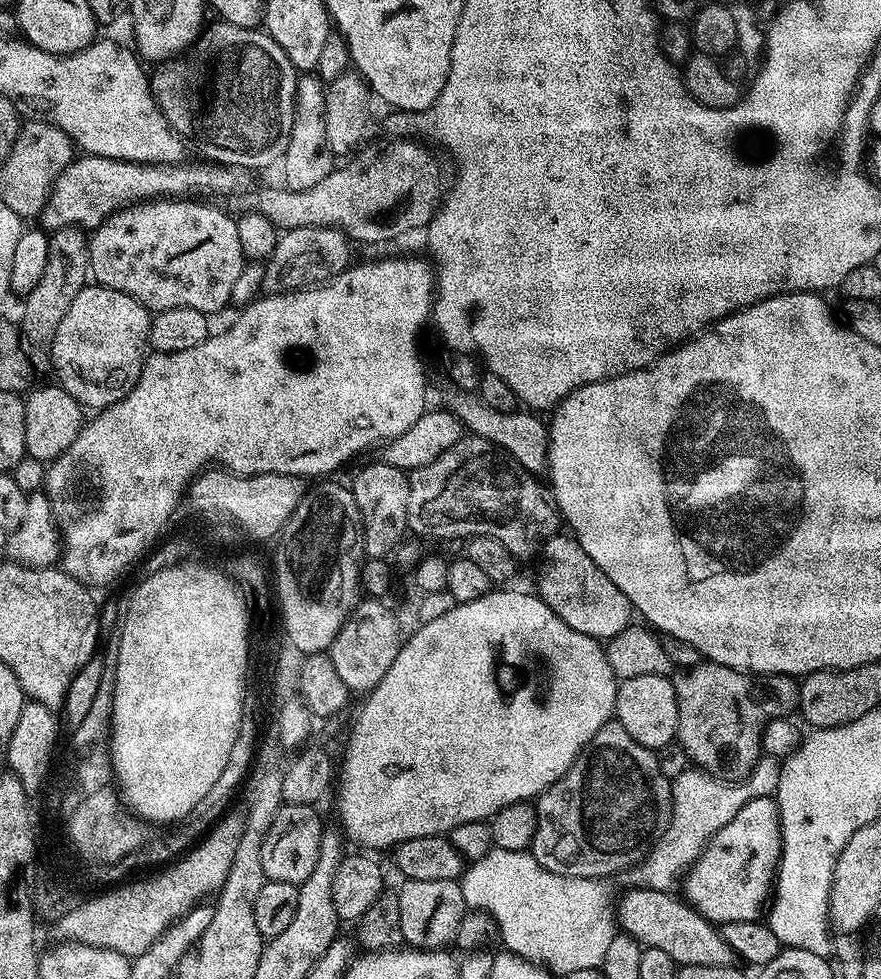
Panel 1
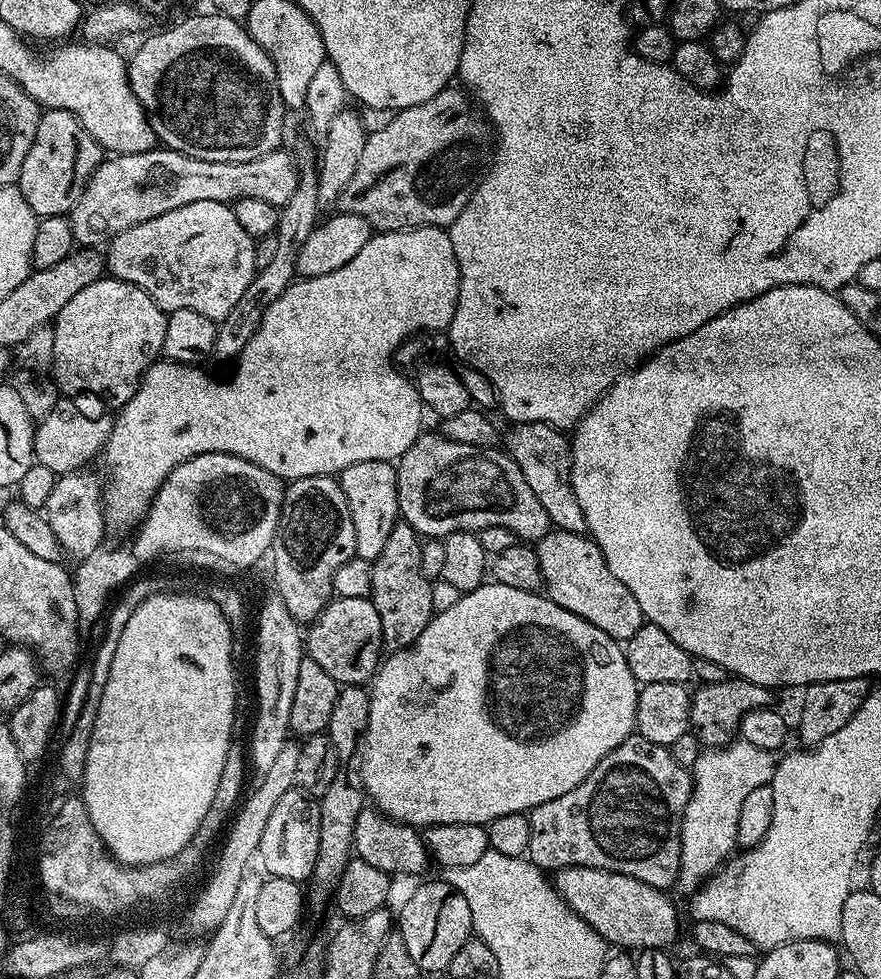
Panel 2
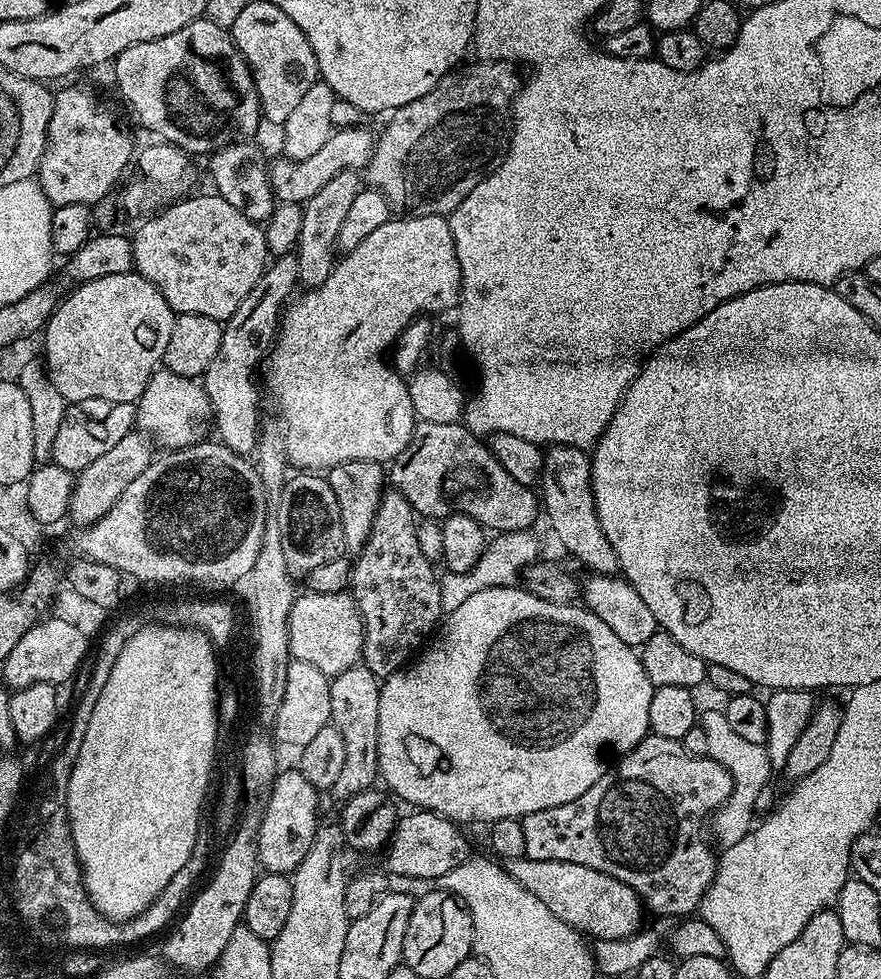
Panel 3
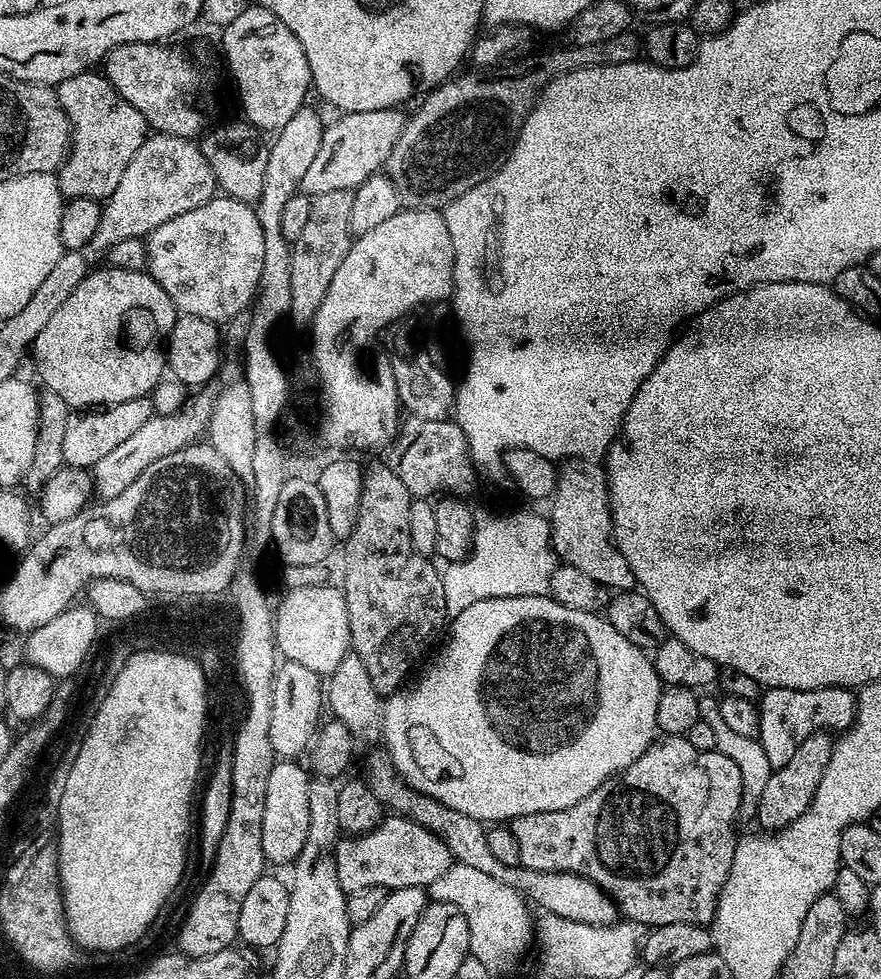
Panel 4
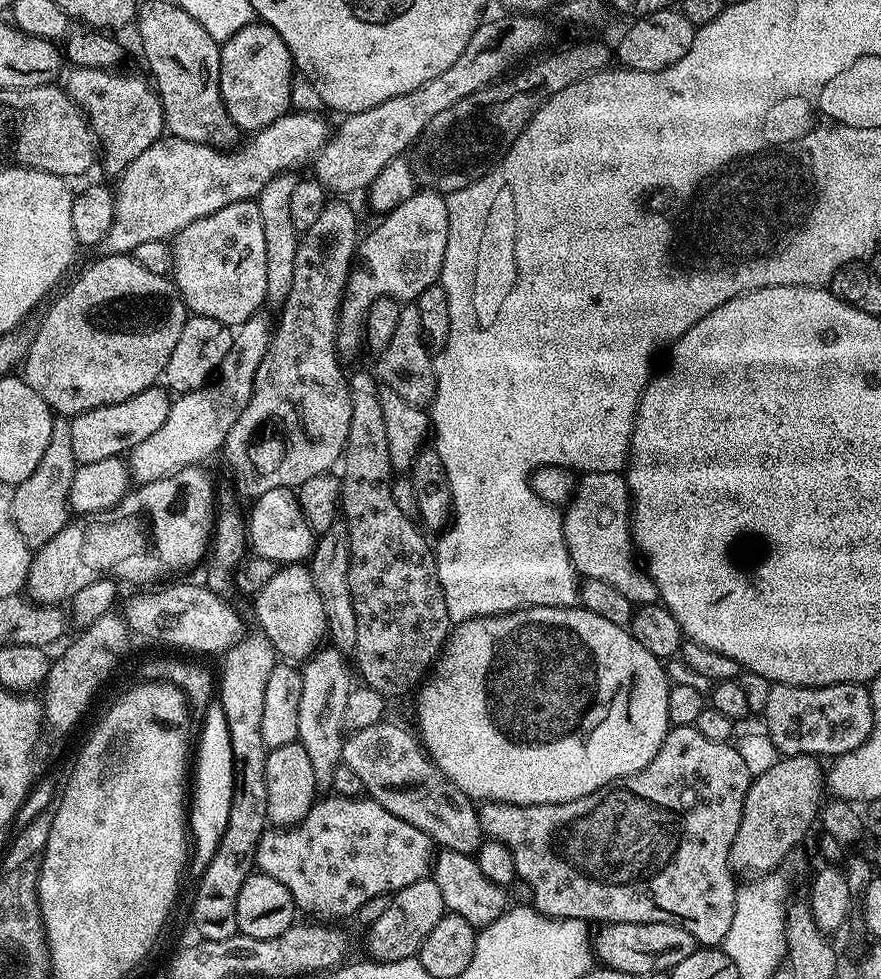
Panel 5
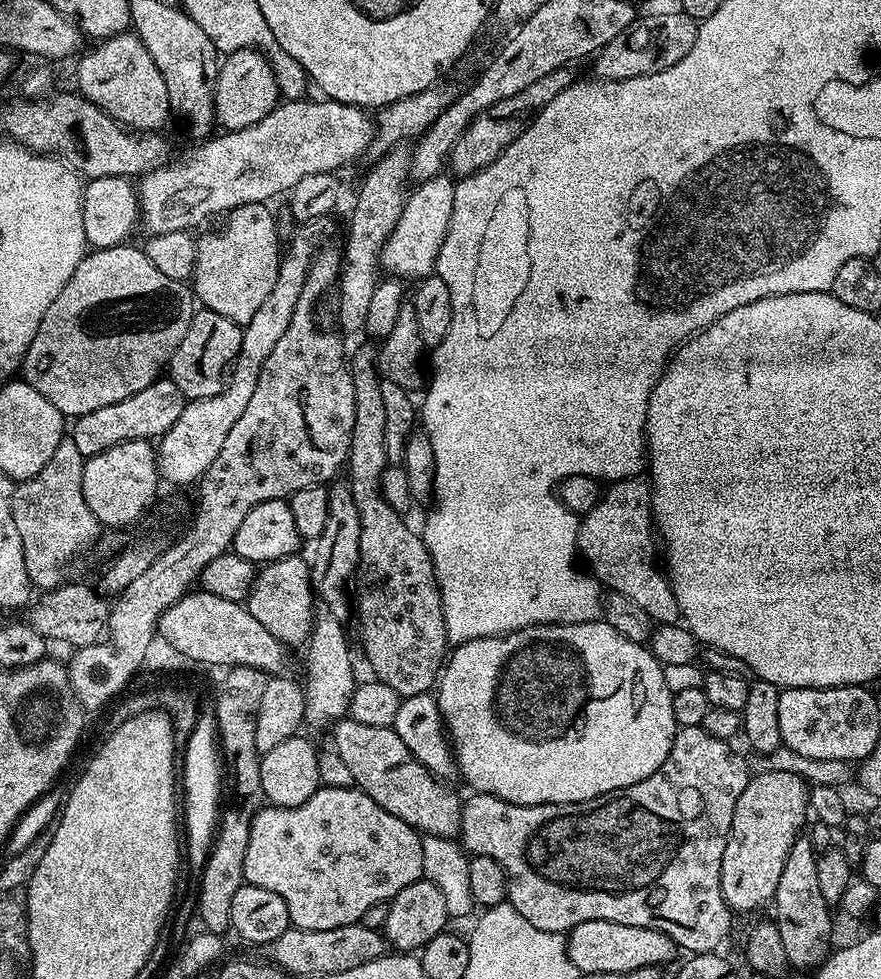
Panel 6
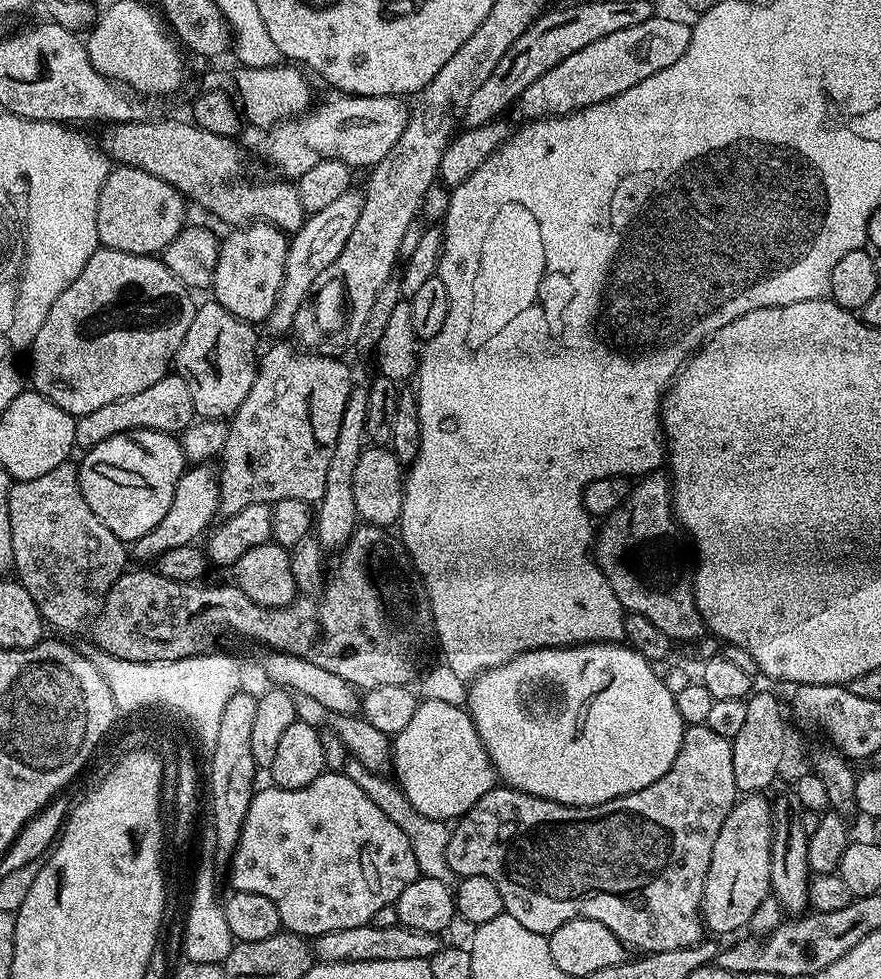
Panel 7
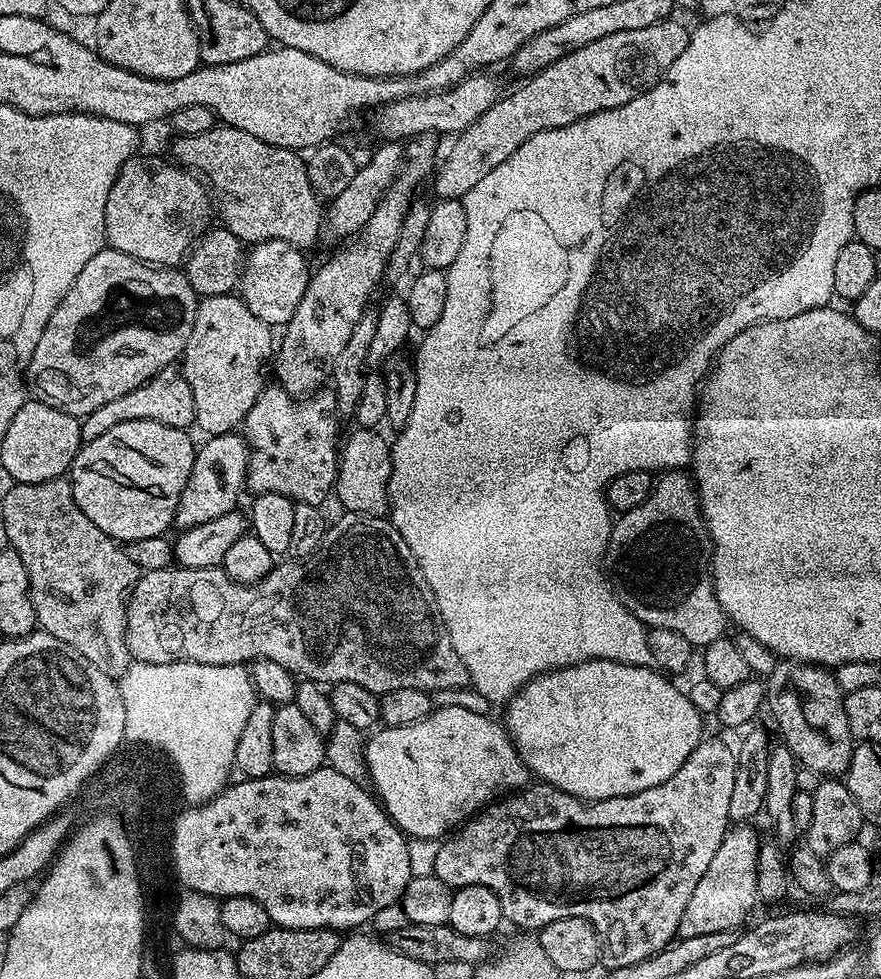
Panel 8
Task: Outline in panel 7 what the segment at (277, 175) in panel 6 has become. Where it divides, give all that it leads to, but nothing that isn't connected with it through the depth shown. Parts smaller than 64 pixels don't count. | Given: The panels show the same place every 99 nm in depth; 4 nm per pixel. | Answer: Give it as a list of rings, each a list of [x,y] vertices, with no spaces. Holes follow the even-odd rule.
[[[347,94],[333,95],[333,100],[325,104],[317,103],[309,107],[308,111],[301,112],[299,116],[290,120],[281,120],[267,129],[264,140],[264,156],[277,168],[281,177],[295,182],[310,166],[318,166],[323,160],[337,160],[346,162],[353,170],[371,170],[376,167],[390,150],[394,150],[394,142],[402,138],[402,130],[406,130],[409,105],[398,96],[349,96]]]

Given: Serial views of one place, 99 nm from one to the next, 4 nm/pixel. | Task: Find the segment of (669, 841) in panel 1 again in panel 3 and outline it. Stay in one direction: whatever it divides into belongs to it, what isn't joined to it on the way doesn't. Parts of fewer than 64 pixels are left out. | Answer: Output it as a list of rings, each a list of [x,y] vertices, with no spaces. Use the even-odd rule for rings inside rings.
[[[723,711],[708,712],[699,717],[699,727],[706,730],[706,743],[708,746],[708,759],[716,760],[725,768],[732,779],[732,793],[730,798],[724,804],[716,809],[710,820],[710,828],[716,831],[716,840],[720,846],[727,846],[738,842],[743,836],[747,836],[754,827],[754,819],[757,815],[756,803],[758,802],[758,793],[762,791],[762,786],[770,783],[770,777],[774,769],[770,766],[768,755],[764,745],[758,742],[746,742],[738,733],[732,729]]]

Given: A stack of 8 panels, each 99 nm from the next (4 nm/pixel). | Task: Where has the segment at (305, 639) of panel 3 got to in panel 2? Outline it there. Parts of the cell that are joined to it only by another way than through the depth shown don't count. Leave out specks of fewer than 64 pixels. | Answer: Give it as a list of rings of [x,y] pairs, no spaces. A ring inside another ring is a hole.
[[[369,597],[329,600],[309,628],[312,629],[306,632],[307,659],[318,662],[318,666],[322,666],[322,670],[326,670],[337,684],[364,686],[376,675],[376,669],[382,663],[380,652],[384,648],[384,640],[382,619]]]

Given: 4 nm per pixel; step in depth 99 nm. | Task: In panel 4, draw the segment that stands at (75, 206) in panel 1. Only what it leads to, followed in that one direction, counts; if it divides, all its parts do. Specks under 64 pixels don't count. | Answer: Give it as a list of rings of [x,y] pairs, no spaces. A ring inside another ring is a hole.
[[[383,108],[369,112],[350,112],[339,117],[324,129],[322,146],[318,146],[318,154],[314,162],[302,174],[299,191],[311,198],[318,194],[326,194],[326,190],[340,190],[342,188],[357,189],[364,181],[377,175],[394,142],[398,142],[398,134],[402,134],[405,113],[396,108]]]

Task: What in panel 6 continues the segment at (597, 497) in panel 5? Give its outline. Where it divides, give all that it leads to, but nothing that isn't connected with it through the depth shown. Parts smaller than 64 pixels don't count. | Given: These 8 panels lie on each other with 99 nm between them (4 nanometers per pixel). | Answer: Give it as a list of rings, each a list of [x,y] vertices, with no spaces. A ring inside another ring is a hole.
[[[625,478],[609,483],[603,489],[600,501],[589,512],[583,513],[576,547],[583,563],[585,560],[592,567],[589,568],[591,575],[595,576],[605,589],[623,594],[625,598],[631,598],[638,607],[646,610],[646,614],[650,614],[653,622],[674,624],[681,619],[674,590],[668,583],[665,569],[658,563],[658,540],[654,535],[652,519],[652,490],[647,479]]]

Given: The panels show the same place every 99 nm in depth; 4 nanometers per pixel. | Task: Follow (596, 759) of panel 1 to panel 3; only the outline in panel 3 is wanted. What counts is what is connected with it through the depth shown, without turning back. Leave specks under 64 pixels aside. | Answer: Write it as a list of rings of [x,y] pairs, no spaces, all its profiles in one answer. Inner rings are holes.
[[[644,737],[630,751],[624,753],[603,772],[574,802],[554,806],[550,810],[538,810],[523,817],[526,834],[526,857],[534,860],[561,860],[578,862],[578,866],[590,866],[618,878],[635,890],[641,901],[646,902],[660,916],[684,918],[695,913],[700,899],[712,885],[716,873],[717,857],[704,845],[700,827],[716,809],[730,798],[732,779],[718,761],[707,756],[686,754],[683,743],[670,738]]]

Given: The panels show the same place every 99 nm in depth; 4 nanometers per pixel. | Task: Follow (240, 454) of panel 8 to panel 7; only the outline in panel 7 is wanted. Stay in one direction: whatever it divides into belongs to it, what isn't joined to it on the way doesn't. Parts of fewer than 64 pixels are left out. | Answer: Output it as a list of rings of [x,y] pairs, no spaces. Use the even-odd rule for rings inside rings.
[[[200,462],[180,475],[178,486],[174,486],[174,502],[170,502],[170,510],[166,510],[162,522],[158,522],[158,526],[154,526],[150,534],[138,538],[131,545],[130,552],[135,559],[137,556],[140,560],[154,562],[159,556],[166,554],[166,550],[174,550],[187,544],[195,545],[196,539],[209,531],[210,525],[217,519],[215,516],[218,516],[220,482],[217,473],[213,469],[211,472],[208,467],[207,463]]]

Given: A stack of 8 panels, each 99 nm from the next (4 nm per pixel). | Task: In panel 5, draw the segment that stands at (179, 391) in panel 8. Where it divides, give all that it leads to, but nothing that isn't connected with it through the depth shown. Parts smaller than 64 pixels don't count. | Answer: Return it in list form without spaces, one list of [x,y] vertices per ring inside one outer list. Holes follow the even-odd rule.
[[[153,386],[142,390],[142,394],[126,398],[126,402],[98,406],[94,410],[86,410],[71,417],[70,435],[74,441],[74,458],[77,465],[102,462],[102,458],[123,457],[131,452],[134,446],[138,446],[138,442],[150,438],[150,434],[155,434],[165,424],[173,402],[169,389],[160,387]]]

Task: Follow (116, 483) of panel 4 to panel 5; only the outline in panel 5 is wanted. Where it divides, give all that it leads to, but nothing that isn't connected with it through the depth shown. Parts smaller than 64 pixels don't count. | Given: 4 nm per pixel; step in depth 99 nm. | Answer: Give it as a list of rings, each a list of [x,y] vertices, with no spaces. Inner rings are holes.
[[[264,314],[254,315],[232,328],[230,351],[226,358],[222,358],[218,379],[192,392],[177,395],[165,424],[127,453],[128,470],[137,485],[154,482],[182,468],[199,465],[204,462],[200,460],[208,460],[216,451],[219,453],[223,449],[234,422],[238,422],[242,410],[246,410],[250,402],[258,366],[262,366],[262,358],[266,358],[273,331],[273,321],[268,321]]]

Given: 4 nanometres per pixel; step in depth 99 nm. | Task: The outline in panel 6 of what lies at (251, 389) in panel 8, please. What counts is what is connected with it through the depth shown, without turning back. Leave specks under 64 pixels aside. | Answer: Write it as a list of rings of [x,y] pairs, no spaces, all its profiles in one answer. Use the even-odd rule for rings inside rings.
[[[201,307],[193,311],[190,330],[186,330],[182,342],[178,342],[178,350],[174,350],[172,361],[166,369],[167,375],[174,386],[182,390],[185,401],[214,398],[224,391],[226,377],[241,346],[241,325],[230,322],[230,318],[222,318],[222,314],[214,314],[214,310]]]

